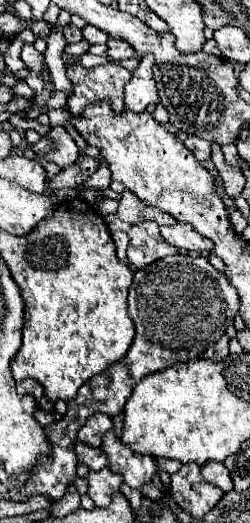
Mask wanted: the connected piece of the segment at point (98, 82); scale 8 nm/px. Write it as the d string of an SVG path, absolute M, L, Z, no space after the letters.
M105 64L105 66L91 68L91 70L87 70L83 66L67 66L67 78L71 78L71 82L73 82L73 94L67 99L68 110L73 116L79 116L87 104L95 104L101 98L107 98L107 100L111 100L113 110L121 112L125 108L123 88L131 76L133 74L119 64Z

